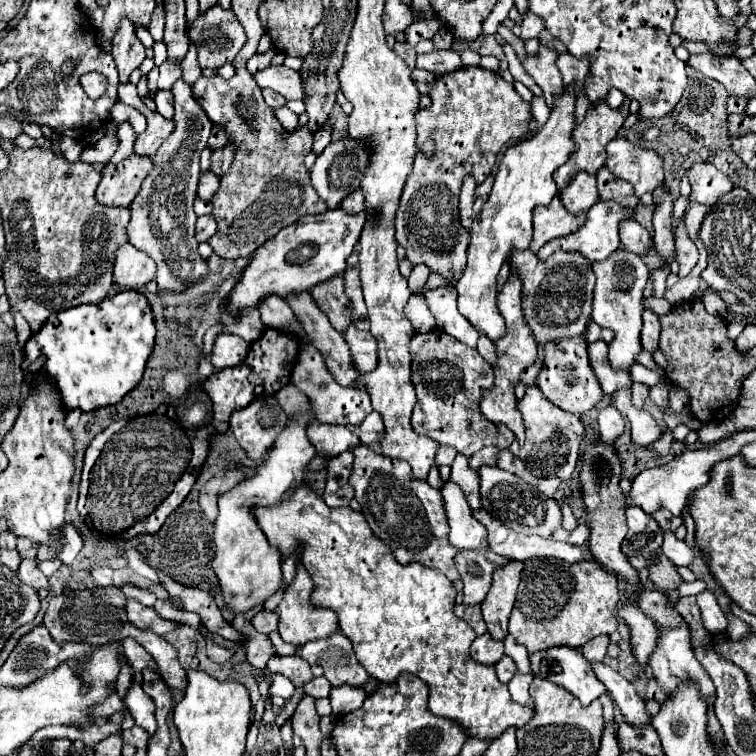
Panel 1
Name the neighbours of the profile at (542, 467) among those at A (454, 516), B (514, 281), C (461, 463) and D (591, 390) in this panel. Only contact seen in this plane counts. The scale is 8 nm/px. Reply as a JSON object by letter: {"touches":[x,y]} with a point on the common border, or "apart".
{"A":"apart","B":{"touches":[522,421]},"C":"apart","D":{"touches":[555,402]}}

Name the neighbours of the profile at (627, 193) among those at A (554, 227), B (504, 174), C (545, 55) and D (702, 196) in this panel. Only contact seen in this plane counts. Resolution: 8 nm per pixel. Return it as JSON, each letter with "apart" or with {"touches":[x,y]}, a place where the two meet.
{"A":"apart","B":"apart","C":"apart","D":"apart"}

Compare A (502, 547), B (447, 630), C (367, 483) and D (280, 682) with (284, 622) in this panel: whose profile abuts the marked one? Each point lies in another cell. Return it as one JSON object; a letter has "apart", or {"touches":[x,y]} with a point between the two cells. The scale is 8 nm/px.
{"A":"apart","B":{"touches":[311,594]},"C":"apart","D":"apart"}

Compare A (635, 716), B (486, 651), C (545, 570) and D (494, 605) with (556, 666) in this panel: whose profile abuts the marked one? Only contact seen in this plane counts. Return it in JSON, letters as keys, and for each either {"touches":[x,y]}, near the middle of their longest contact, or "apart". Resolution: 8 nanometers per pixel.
{"A":{"touches":[598,678]},"B":"apart","C":{"touches":[553,646]},"D":"apart"}

